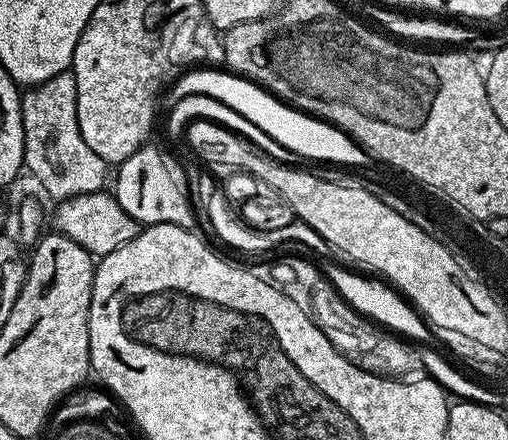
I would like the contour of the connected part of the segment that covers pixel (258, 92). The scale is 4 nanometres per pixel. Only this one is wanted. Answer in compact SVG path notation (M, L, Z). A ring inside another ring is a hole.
M192 69L185 75L179 76L170 88L169 95L172 100L187 98L190 95L204 95L224 103L229 109L235 110L241 117L247 118L255 126L256 132L268 135L275 143L304 155L307 159L324 159L327 163L348 163L351 167L363 167L369 163L369 156L351 136L324 123L313 115L308 115L286 103L276 99L270 91L252 83L250 79L243 78L238 73L227 69ZM249 103L251 103L251 116L249 116Z

